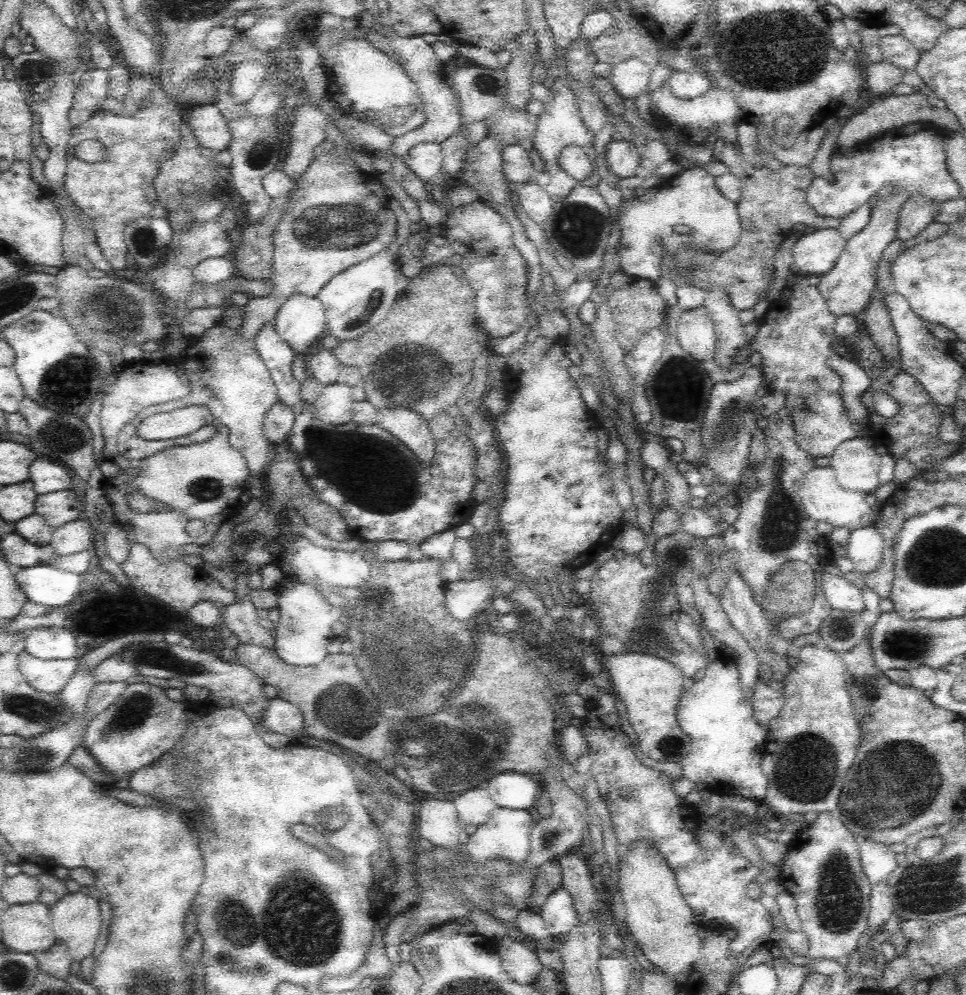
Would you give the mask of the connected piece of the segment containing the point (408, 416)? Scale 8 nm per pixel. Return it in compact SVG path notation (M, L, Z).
M406 406L379 408L376 424L400 439L422 465L432 466L436 442L430 433L429 422L418 412Z

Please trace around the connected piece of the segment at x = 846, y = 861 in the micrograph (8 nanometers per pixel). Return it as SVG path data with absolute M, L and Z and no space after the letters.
M838 812L819 813L816 820L795 833L778 877L796 900L800 930L810 942L810 952L792 962L806 966L814 958L829 958L846 965L848 956L861 949L858 940L868 924L871 884L861 865L860 839L844 828Z

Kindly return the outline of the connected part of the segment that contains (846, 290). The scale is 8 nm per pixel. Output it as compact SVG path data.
M899 190L894 191L888 200L878 201L871 210L868 225L847 240L836 264L829 272L820 276L818 290L836 319L842 315L862 315L872 302L871 294L876 288L877 266L883 250L896 238L898 216L906 200L907 194Z

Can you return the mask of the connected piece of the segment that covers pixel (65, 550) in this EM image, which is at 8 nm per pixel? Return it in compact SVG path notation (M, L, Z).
M78 518L55 528L51 536L50 546L60 556L76 554L76 552L82 552L90 546L90 542L93 540L92 532L94 530L90 528L88 520Z

